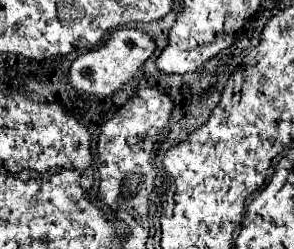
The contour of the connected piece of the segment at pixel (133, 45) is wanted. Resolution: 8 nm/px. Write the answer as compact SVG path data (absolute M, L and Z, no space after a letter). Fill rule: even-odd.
M121 28L111 34L107 44L103 44L97 50L91 50L83 56L79 56L69 70L69 80L77 90L83 90L87 94L95 96L111 96L113 92L121 90L123 84L133 80L137 76L137 70L147 62L147 58L155 52L155 42L151 36L147 36L141 30L133 28Z

